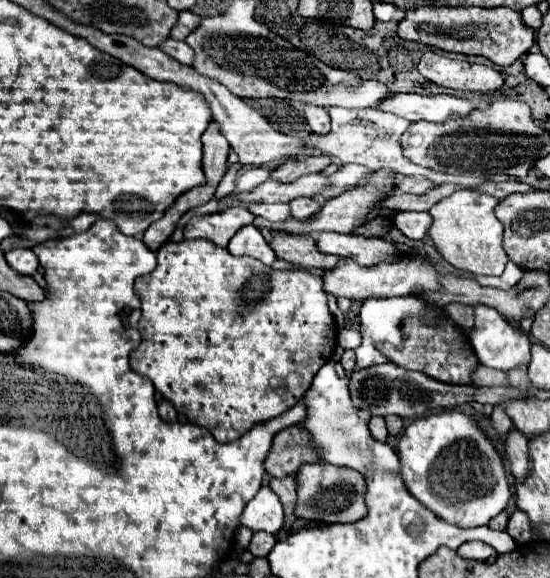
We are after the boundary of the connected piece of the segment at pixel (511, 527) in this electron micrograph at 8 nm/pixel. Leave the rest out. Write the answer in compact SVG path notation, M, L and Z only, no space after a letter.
M514 511L514 513L512 513L506 531L508 531L508 535L510 535L518 545L524 545L524 543L532 541L532 523L530 523L530 519L526 517L526 513L522 513L522 511Z

